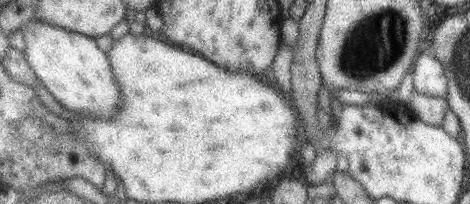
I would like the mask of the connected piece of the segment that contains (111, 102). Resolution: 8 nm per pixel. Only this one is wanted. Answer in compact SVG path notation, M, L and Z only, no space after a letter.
M30 19L23 28L23 43L25 61L37 82L63 108L107 120L119 110L121 99L117 81L113 79L107 55L95 45L94 39Z

